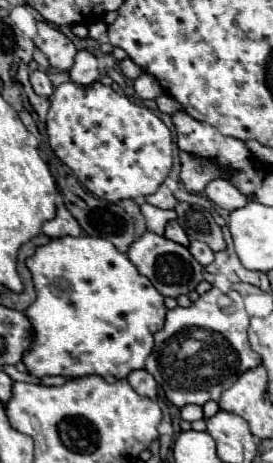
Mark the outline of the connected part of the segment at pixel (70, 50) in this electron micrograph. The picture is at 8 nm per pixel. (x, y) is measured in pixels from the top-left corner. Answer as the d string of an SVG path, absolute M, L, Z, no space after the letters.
M38 22L38 34L34 38L34 44L48 56L52 68L58 70L68 70L78 52L72 40L48 22Z

